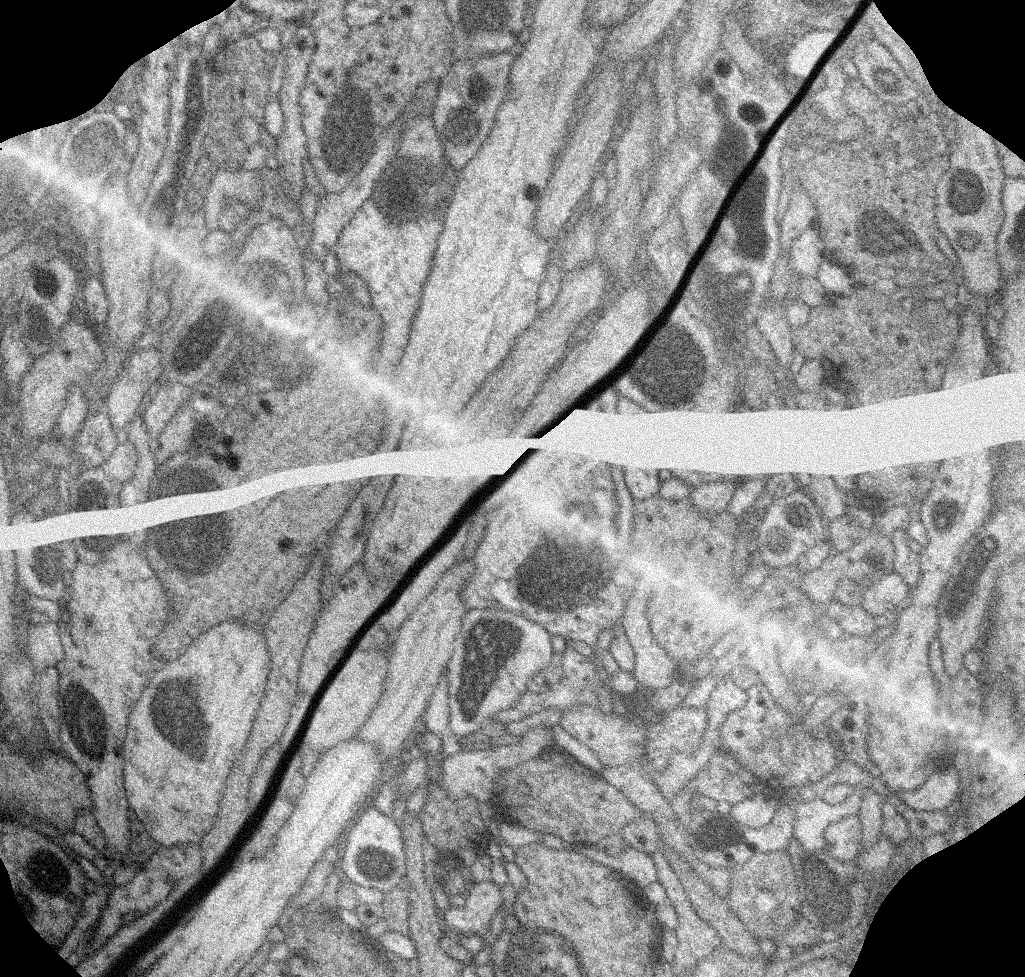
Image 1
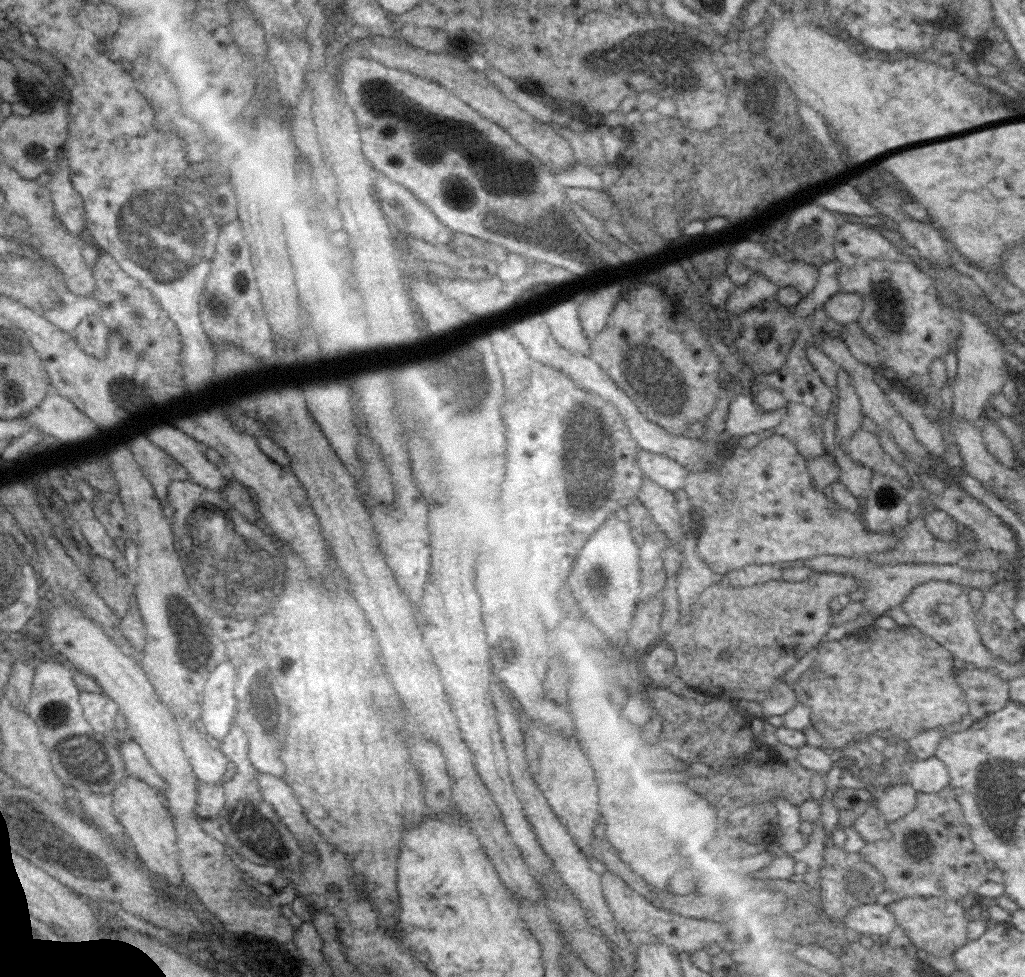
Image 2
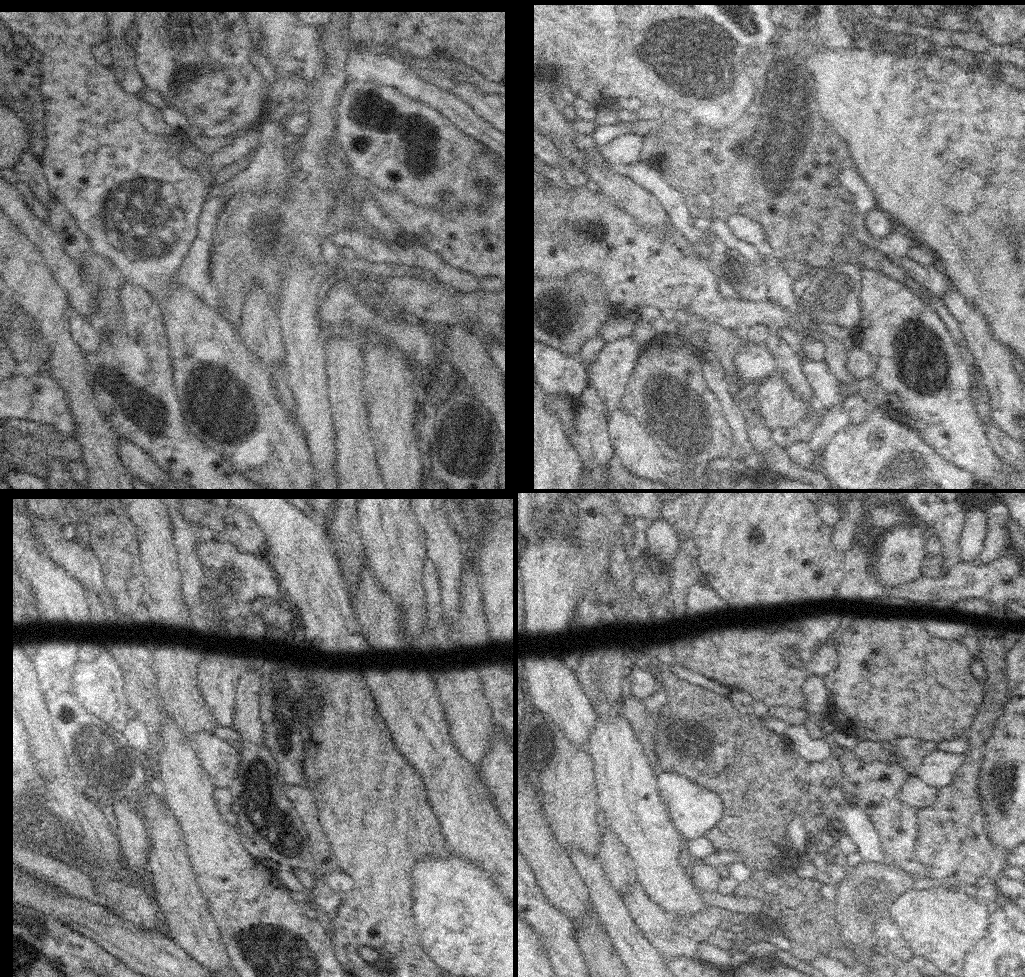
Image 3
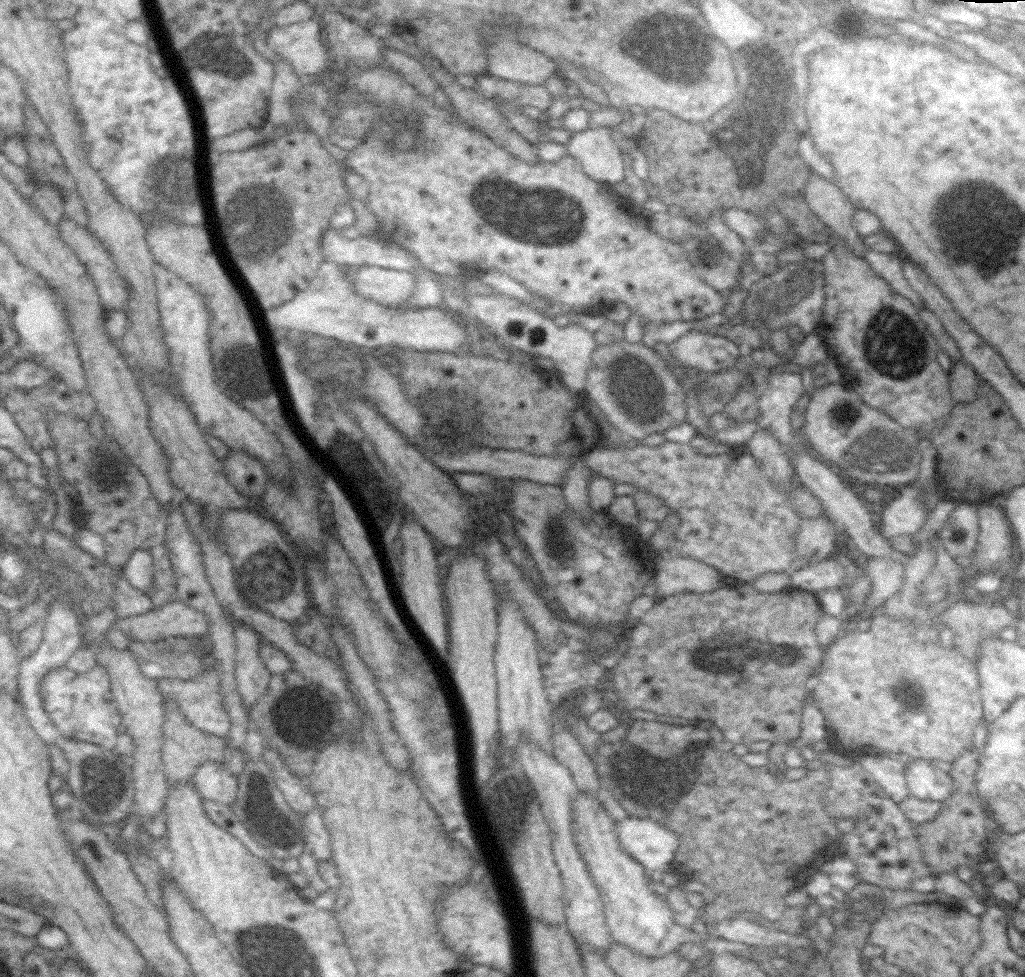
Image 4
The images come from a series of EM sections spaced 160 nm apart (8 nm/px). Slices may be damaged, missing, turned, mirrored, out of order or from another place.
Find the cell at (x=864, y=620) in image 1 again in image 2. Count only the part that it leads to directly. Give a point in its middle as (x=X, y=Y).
(x=755, y=258)

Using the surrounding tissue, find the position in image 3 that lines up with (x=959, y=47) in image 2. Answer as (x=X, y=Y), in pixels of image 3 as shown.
(x=982, y=56)

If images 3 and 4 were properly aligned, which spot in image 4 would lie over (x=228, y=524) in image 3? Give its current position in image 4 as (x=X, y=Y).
(x=233, y=487)

